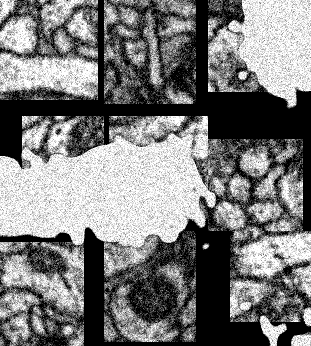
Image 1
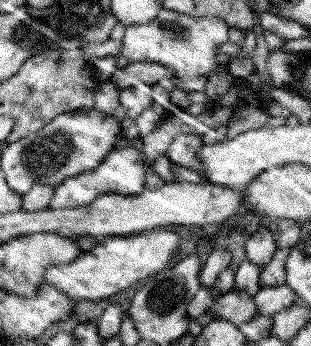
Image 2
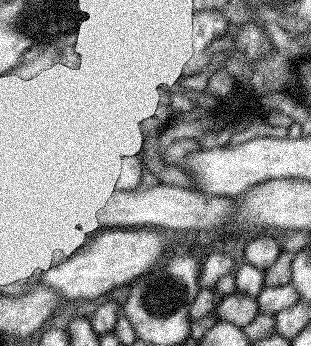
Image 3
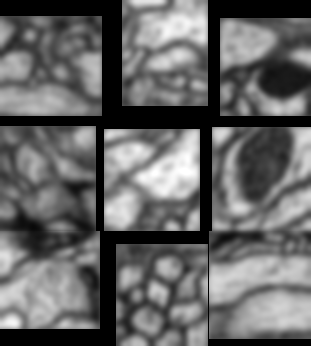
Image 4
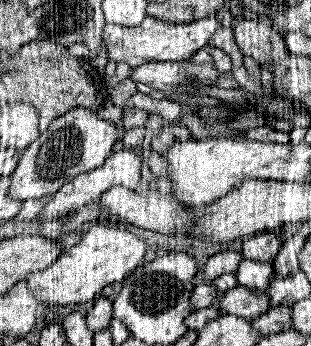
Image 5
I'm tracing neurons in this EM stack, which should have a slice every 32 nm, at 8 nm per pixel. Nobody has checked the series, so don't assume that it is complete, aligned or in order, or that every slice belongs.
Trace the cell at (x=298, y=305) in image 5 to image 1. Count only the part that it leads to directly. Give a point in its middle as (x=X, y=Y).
(x=279, y=230)

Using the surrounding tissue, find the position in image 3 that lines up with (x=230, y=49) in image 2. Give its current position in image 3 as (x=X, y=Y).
(x=230, y=44)

